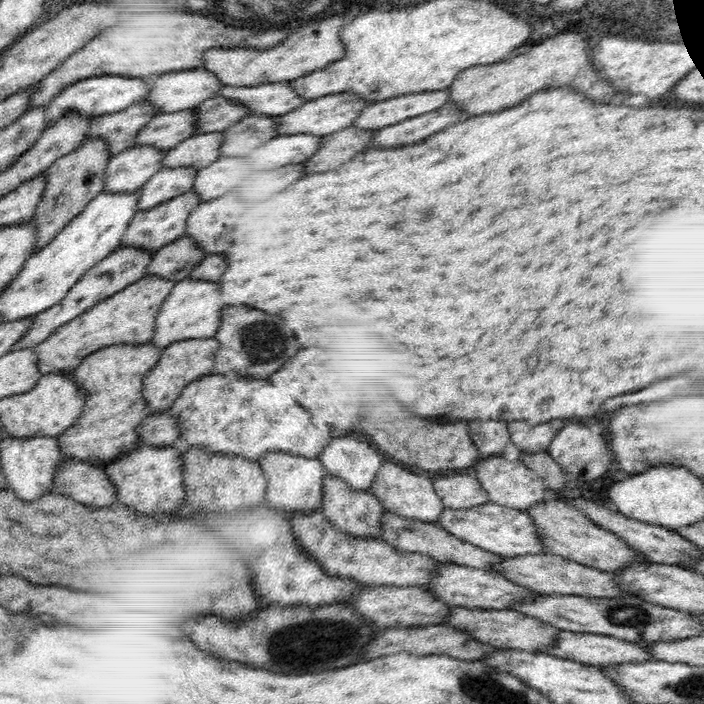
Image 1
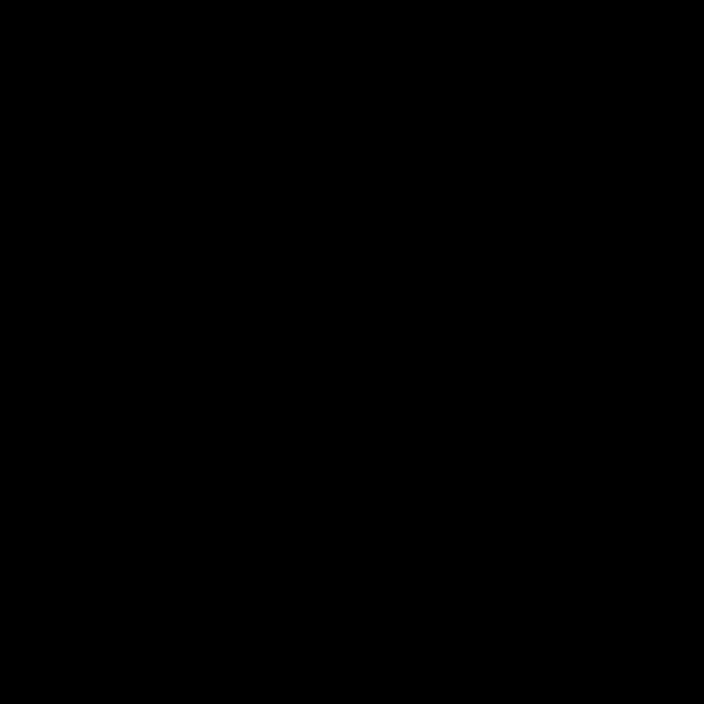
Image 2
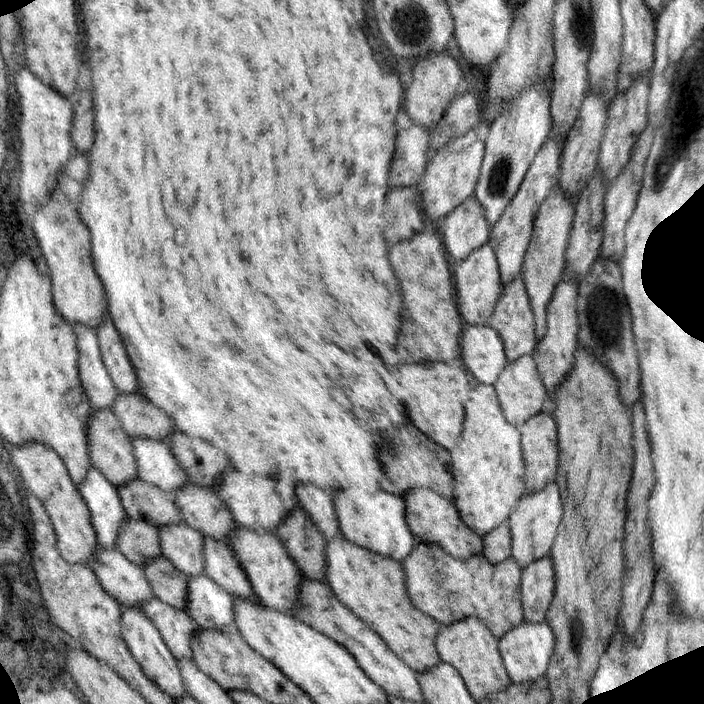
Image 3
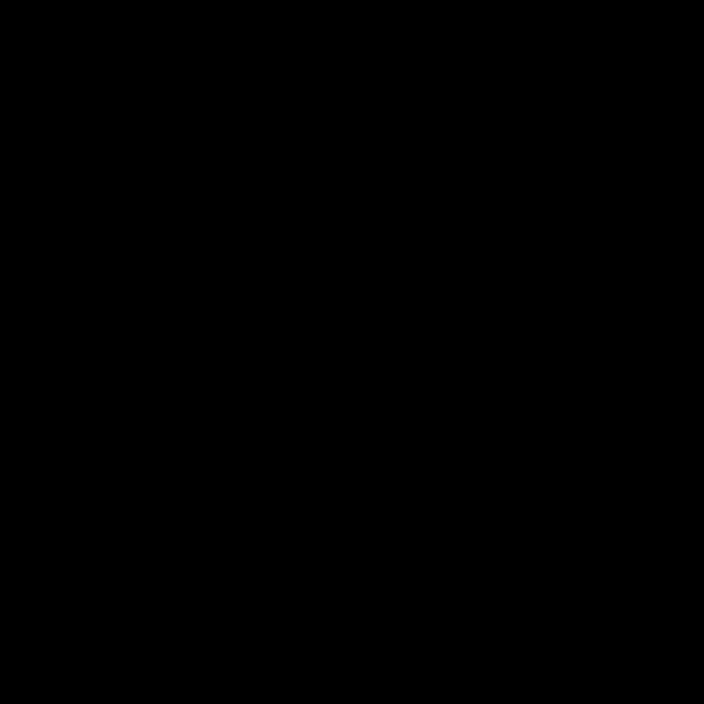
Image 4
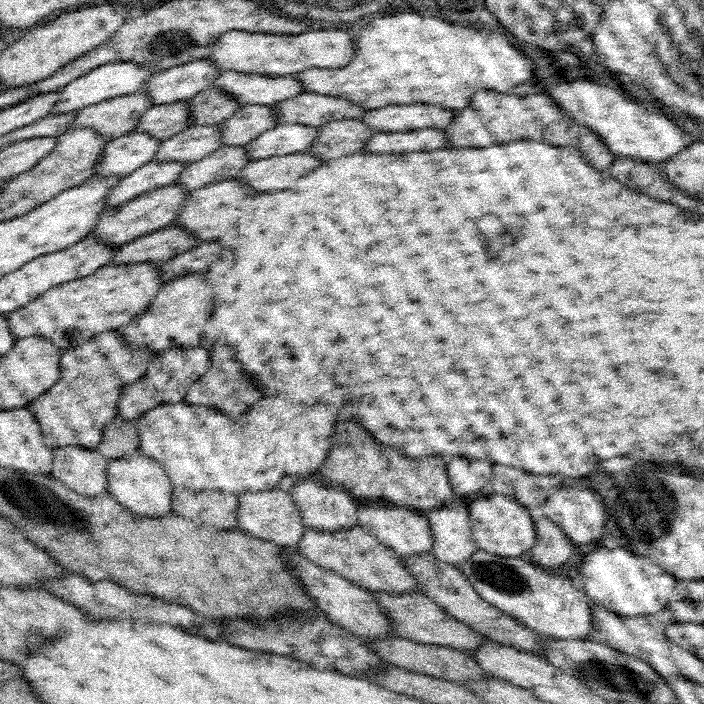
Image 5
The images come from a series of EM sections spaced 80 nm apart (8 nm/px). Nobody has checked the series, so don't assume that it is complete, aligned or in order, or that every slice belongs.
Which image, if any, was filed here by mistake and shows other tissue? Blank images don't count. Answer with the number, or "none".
none

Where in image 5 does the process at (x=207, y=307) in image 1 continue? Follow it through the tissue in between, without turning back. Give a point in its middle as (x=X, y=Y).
(x=183, y=309)

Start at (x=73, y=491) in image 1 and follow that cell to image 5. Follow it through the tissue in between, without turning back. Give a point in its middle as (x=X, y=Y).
(x=84, y=470)

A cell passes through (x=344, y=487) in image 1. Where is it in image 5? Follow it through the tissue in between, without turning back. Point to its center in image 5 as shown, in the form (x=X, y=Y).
(x=353, y=553)

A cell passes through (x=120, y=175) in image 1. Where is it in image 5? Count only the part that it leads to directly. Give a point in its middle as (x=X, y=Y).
(x=124, y=155)

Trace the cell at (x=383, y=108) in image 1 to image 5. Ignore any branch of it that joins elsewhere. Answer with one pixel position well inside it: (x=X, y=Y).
(x=399, y=118)

